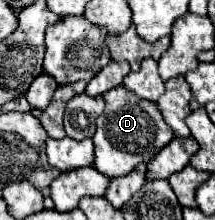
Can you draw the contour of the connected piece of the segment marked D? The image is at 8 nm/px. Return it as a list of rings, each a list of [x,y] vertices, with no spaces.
[[[117,86],[103,94],[105,110],[97,120],[97,132],[93,136],[95,142],[95,168],[113,178],[125,176],[135,168],[135,164],[147,164],[167,142],[173,138],[171,128],[161,118],[161,112],[155,102],[147,102],[145,98],[133,94],[131,90]]]

